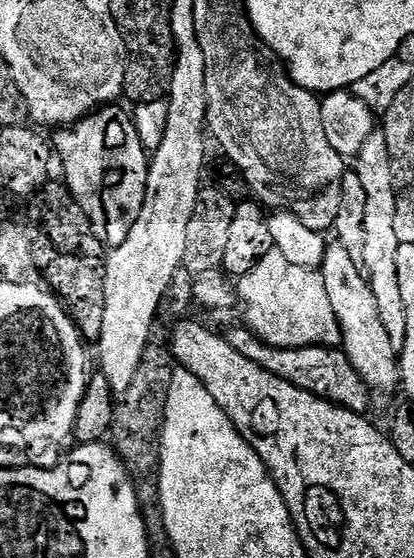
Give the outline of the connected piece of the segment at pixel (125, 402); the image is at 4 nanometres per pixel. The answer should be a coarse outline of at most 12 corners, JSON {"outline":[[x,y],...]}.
{"outline":[[151,340],[109,436],[142,473],[162,459],[176,362]]}

